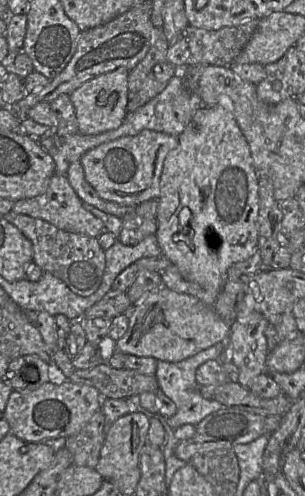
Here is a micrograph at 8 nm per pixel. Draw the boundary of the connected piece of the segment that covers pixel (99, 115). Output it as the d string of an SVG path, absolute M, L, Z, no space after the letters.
M118 67L86 81L69 95L75 108L79 134L96 135L114 130L123 123L129 102L129 72L126 67Z

